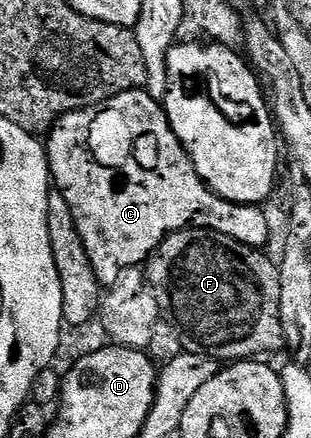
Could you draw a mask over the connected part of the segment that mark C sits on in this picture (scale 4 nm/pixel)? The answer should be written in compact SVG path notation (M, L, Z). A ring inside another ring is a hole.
M147 90L118 92L103 104L65 114L46 137L45 147L49 175L54 187L62 192L71 208L79 237L83 239L89 262L100 285L111 286L120 272L142 265L166 236L180 232L195 221L198 227L232 236L237 242L260 249L271 236L271 228L267 225L267 216L262 207L231 204L228 208L203 183L203 179L195 173L183 143L173 134L162 103L154 100Z

